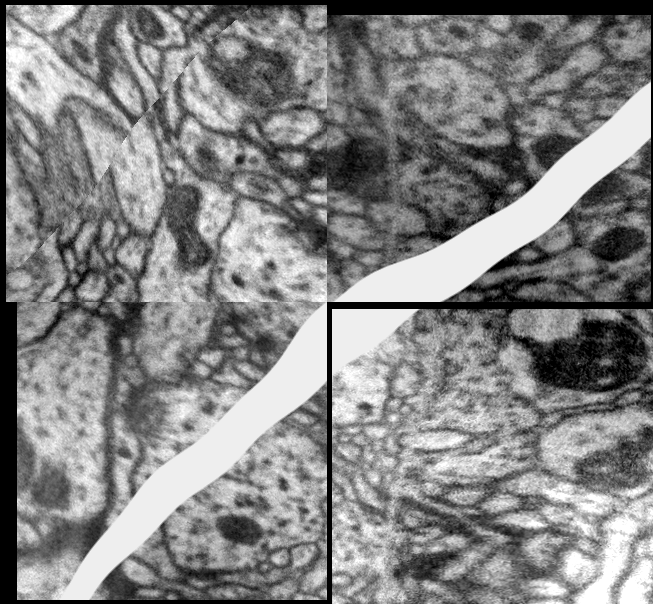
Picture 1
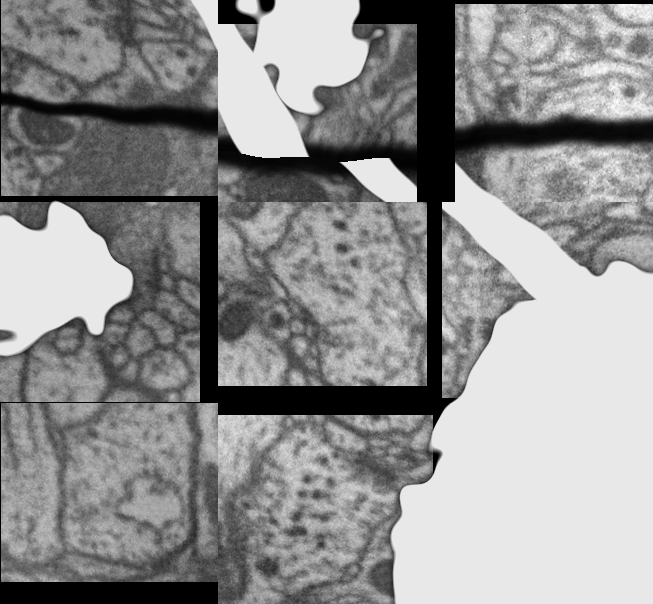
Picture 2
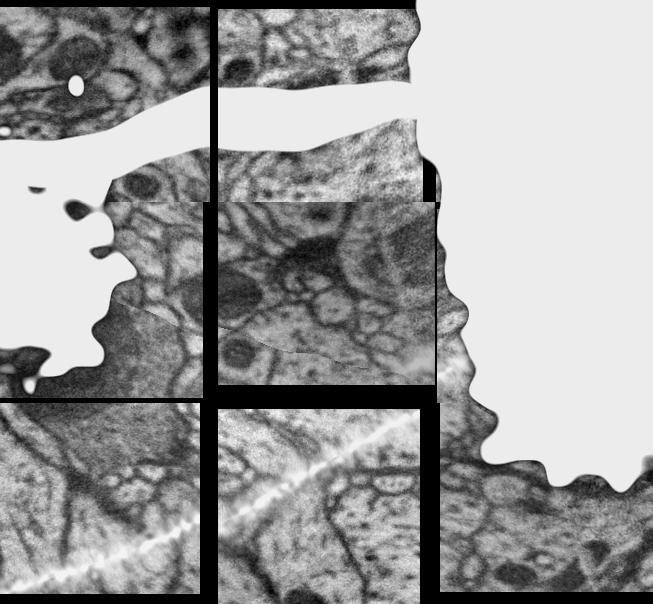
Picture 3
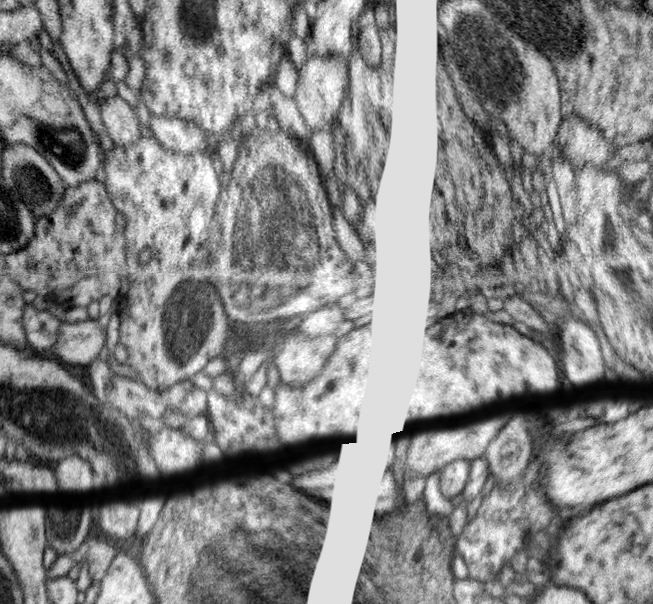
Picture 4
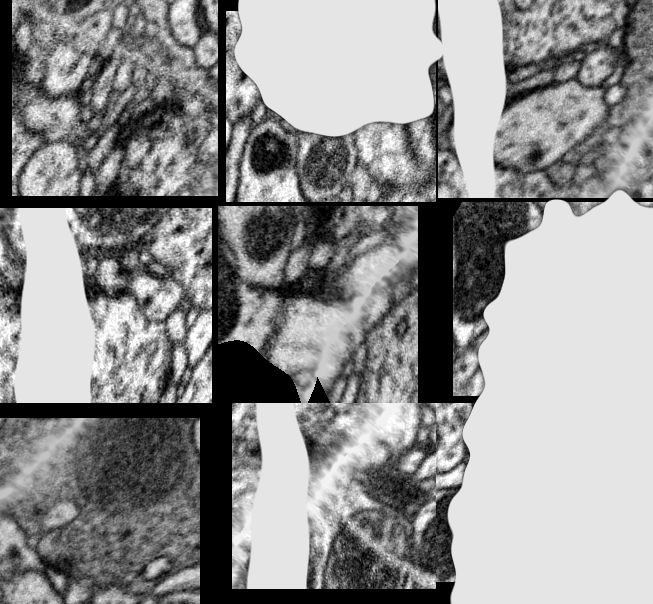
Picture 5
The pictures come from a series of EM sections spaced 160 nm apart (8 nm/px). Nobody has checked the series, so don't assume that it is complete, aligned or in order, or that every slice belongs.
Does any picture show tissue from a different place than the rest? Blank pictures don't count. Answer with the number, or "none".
none

